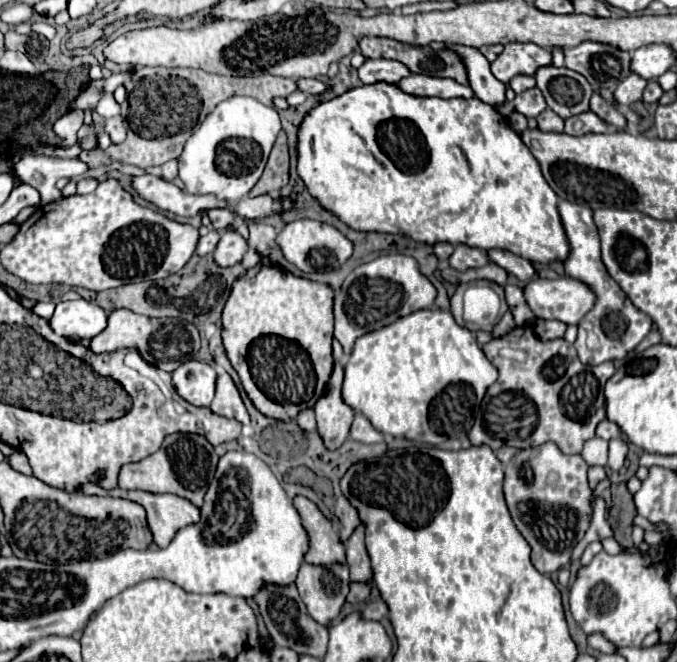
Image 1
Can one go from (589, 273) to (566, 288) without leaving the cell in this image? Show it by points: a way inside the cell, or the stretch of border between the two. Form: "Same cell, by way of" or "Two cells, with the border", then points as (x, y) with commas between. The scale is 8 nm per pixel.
Two cells, with the border (565, 276), (583, 281), (587, 286), (591, 287), (596, 296), (594, 308), (591, 308), (591, 311), (587, 312), (582, 322), (577, 325)

